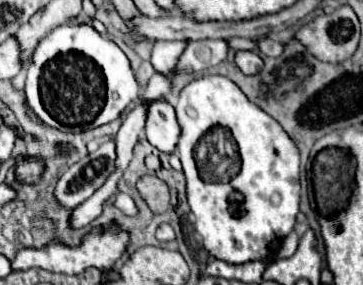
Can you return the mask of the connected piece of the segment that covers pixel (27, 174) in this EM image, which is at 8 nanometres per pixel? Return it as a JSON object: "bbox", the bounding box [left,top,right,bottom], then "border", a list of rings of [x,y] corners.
{"bbox":[17,161,41,181],"border":[[[23,161],[17,165],[17,177],[21,181],[37,181],[41,175],[41,163],[39,161]]]}

